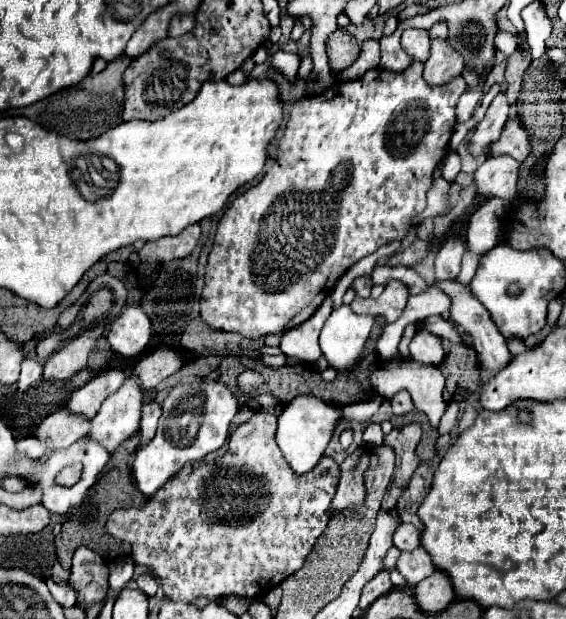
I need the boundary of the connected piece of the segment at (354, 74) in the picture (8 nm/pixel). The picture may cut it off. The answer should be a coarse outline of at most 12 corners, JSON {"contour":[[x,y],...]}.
{"contour":[[379,40],[363,42],[361,54],[351,68],[338,73],[345,82],[379,66]]}

